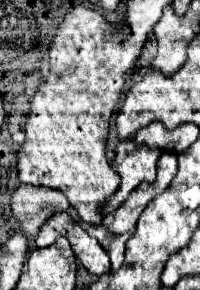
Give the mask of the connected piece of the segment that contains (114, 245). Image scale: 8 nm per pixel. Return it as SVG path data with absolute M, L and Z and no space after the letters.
M107 233L103 239L101 239L101 245L105 247L109 259L111 259L111 269L117 271L123 263L123 253L125 253L125 243L129 241L129 235L113 235L113 233Z

